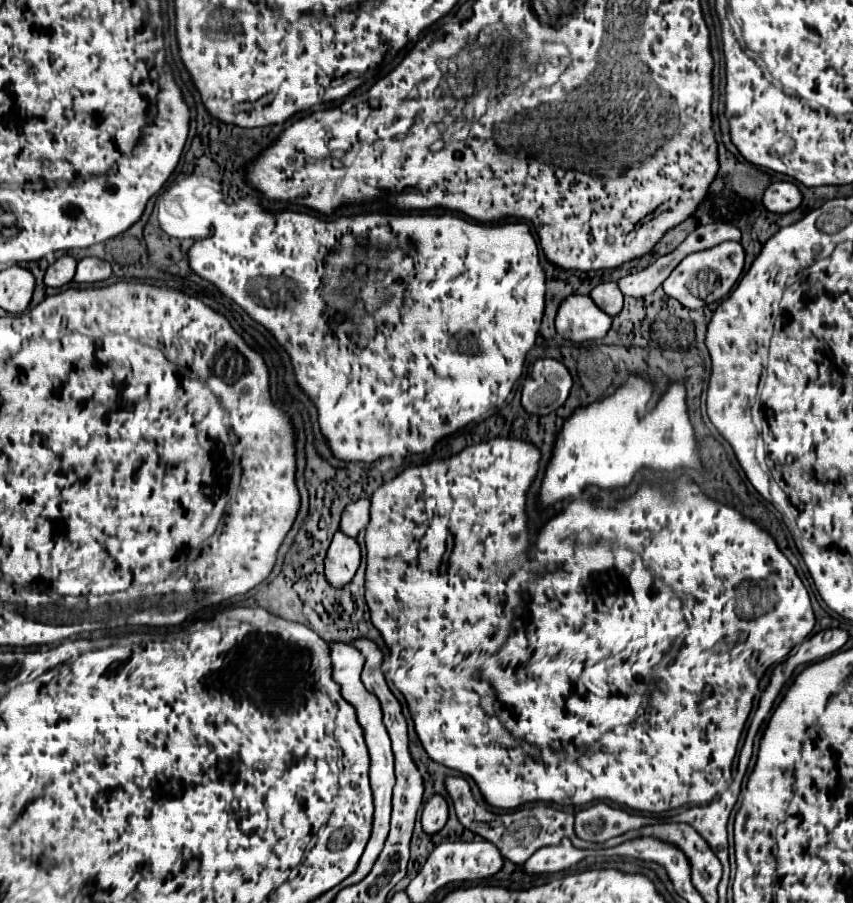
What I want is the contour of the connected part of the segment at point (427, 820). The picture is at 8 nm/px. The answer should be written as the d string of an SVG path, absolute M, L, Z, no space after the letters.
M435 794L423 807L421 824L425 832L435 834L447 822L447 802L441 794Z

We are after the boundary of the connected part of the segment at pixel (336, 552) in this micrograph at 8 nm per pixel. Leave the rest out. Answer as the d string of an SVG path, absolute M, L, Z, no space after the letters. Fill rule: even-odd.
M337 530L325 558L327 582L335 588L345 586L355 576L359 568L359 560L361 560L361 548L357 540L347 538L347 534Z

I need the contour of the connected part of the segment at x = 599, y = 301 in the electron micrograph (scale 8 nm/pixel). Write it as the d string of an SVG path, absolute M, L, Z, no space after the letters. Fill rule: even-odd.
M605 282L605 284L595 286L589 296L609 316L617 316L623 308L623 294L615 282Z

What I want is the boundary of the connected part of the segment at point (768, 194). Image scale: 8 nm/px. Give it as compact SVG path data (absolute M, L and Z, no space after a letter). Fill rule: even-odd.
M773 182L763 196L763 204L767 210L777 212L777 214L785 214L795 210L801 204L803 196L797 188L797 184L793 182Z

